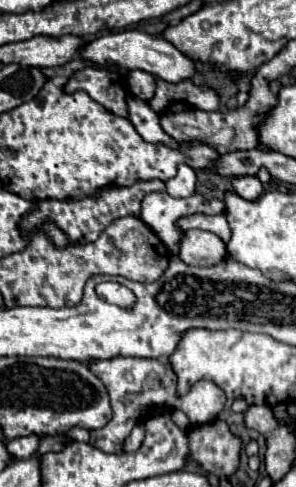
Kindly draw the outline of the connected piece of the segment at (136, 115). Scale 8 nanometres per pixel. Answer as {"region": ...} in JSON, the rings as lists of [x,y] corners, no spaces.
{"region":[[[128,93],[128,119],[136,127],[136,131],[142,135],[144,141],[148,143],[164,143],[170,147],[176,147],[178,143],[166,135],[158,123],[160,115],[148,107],[146,101],[140,101],[140,97],[132,97]]]}

